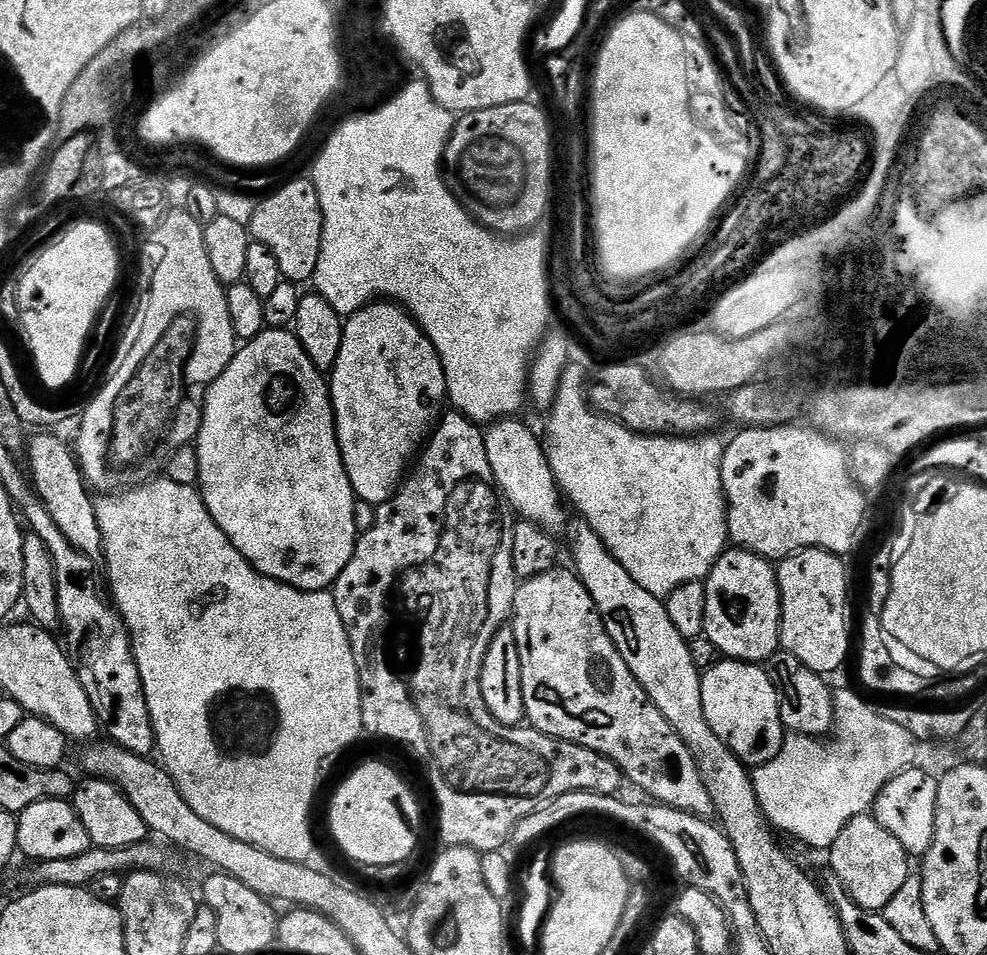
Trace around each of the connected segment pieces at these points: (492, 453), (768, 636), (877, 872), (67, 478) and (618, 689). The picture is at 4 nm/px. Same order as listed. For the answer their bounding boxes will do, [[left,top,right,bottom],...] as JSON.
[[483,418,566,534],[703,546,781,665],[826,814,910,913],[27,430,102,558],[510,566,714,817]]

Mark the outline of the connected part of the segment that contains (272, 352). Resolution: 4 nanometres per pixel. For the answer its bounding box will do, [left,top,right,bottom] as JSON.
[194,327,358,592]

